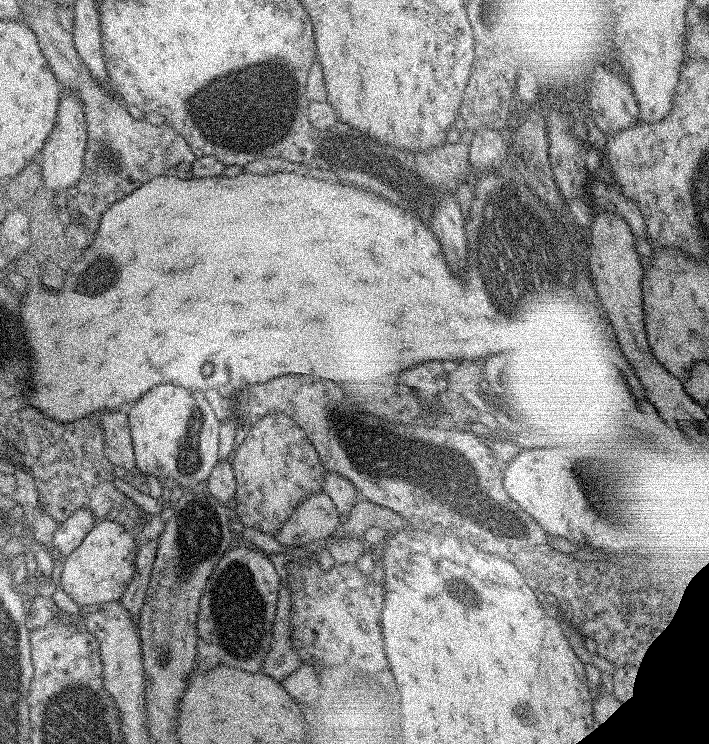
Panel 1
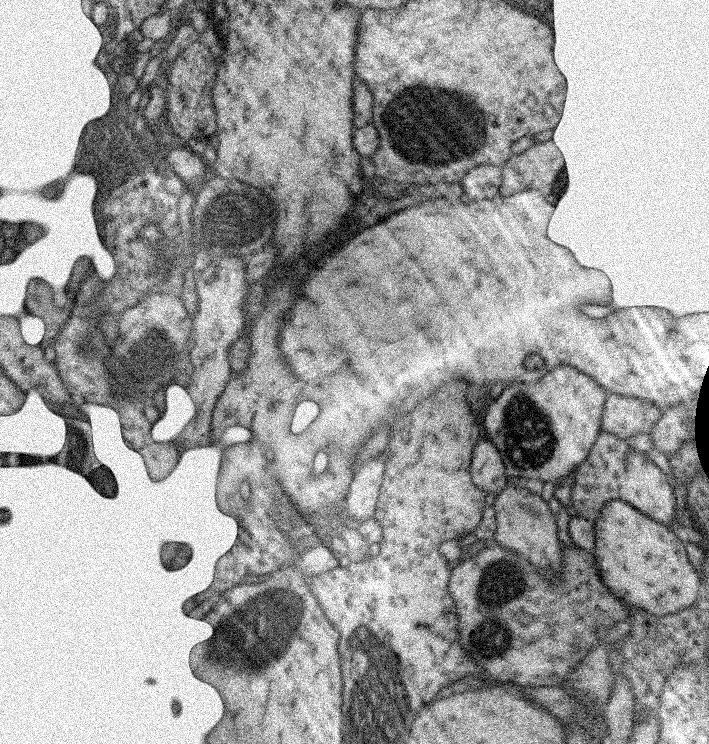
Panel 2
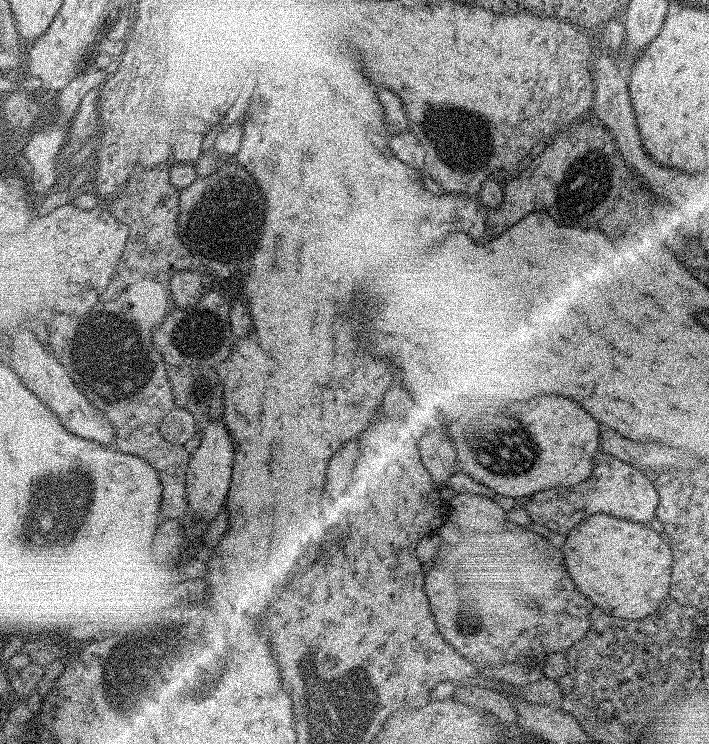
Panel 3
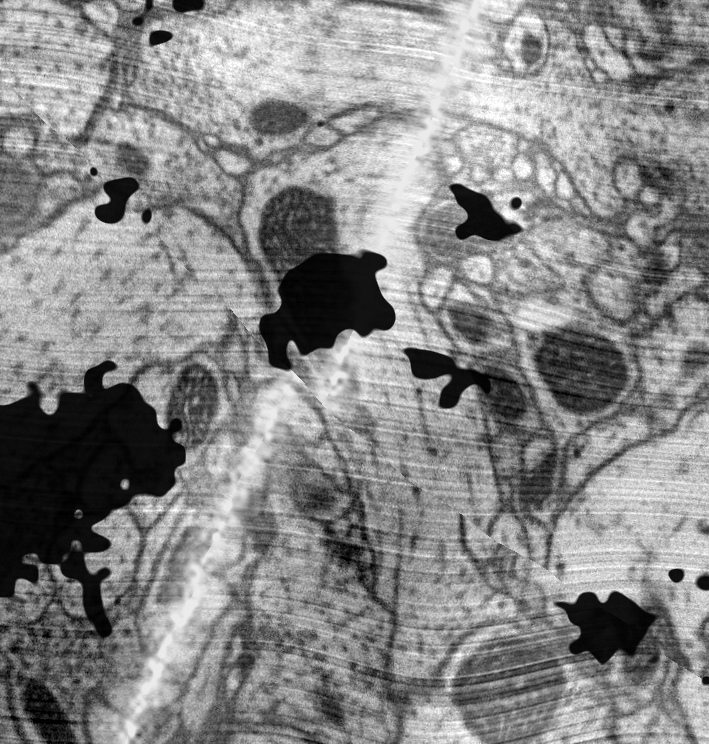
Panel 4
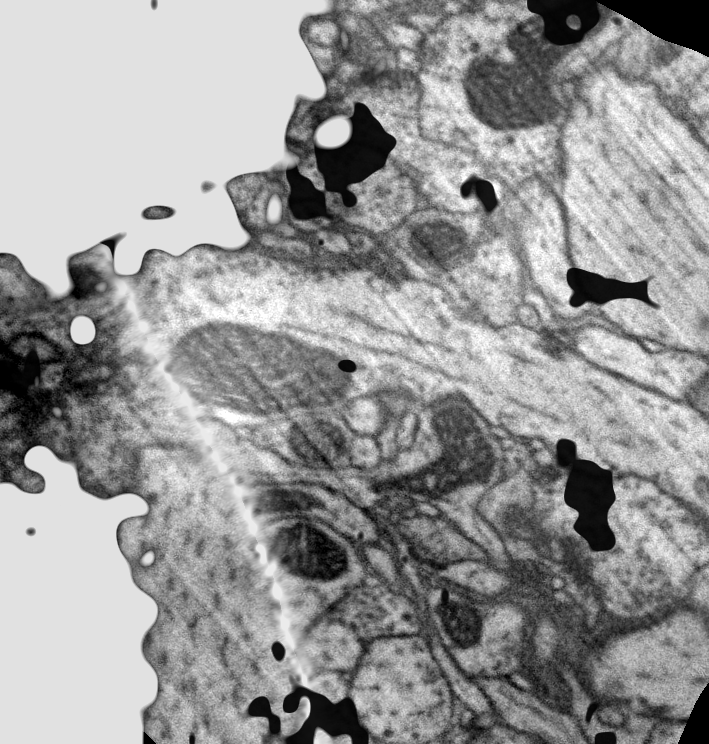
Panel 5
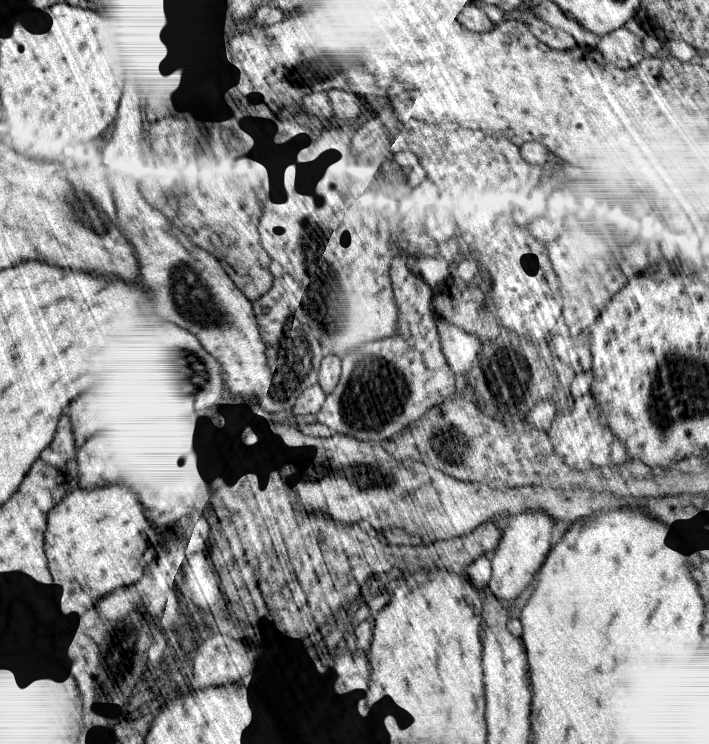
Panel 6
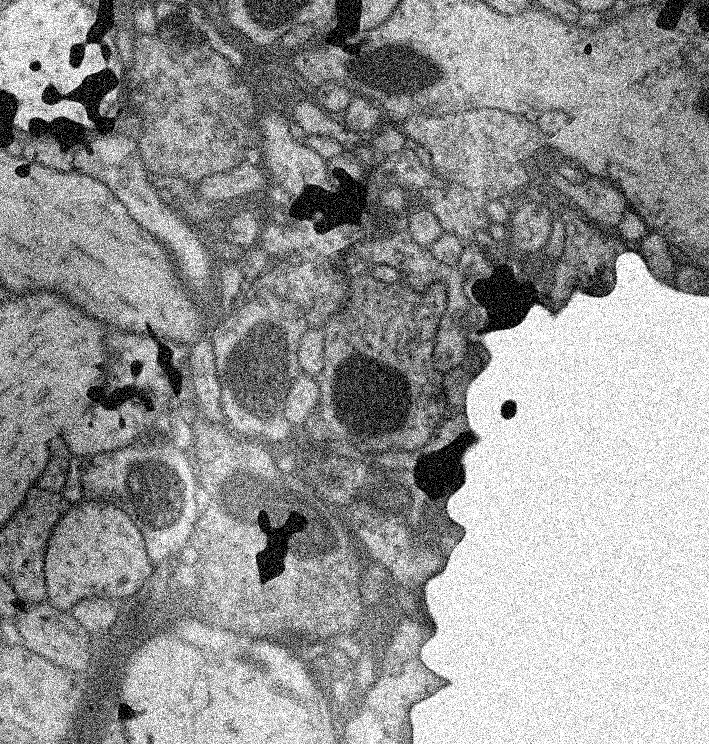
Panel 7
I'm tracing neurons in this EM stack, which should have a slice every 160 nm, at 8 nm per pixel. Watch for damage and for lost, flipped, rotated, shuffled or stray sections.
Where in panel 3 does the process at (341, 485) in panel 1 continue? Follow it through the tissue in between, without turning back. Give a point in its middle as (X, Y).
(343, 464)

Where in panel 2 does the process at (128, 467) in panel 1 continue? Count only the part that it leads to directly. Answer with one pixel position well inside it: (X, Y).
(625, 417)

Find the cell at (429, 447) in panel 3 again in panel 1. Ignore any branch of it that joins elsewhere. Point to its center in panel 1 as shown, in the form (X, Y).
(220, 486)

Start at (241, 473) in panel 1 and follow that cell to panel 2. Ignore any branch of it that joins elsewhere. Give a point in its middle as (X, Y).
(392, 617)

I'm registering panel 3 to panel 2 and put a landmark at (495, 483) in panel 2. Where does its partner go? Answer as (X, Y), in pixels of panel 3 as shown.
(455, 490)

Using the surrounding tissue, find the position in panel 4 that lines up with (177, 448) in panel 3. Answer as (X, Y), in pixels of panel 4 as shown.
(531, 468)

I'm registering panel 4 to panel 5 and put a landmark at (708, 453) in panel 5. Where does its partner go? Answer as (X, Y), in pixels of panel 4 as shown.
(433, 718)

